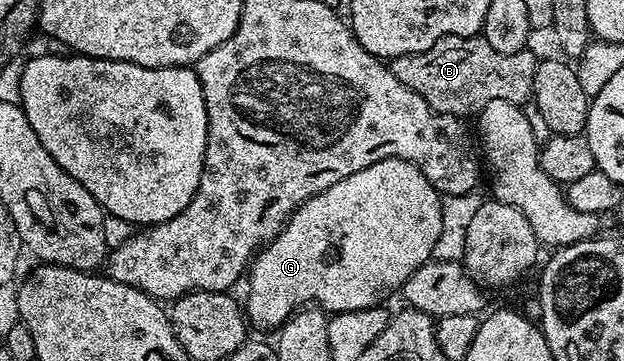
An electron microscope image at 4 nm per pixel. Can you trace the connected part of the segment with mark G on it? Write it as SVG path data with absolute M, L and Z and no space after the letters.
M403 159L377 161L304 201L252 258L245 275L246 318L254 326L256 323L259 327L279 329L296 311L308 305L327 313L380 306L387 301L383 299L389 298L394 291L396 294L403 282L432 258L433 247L441 233L442 202L435 186Z

